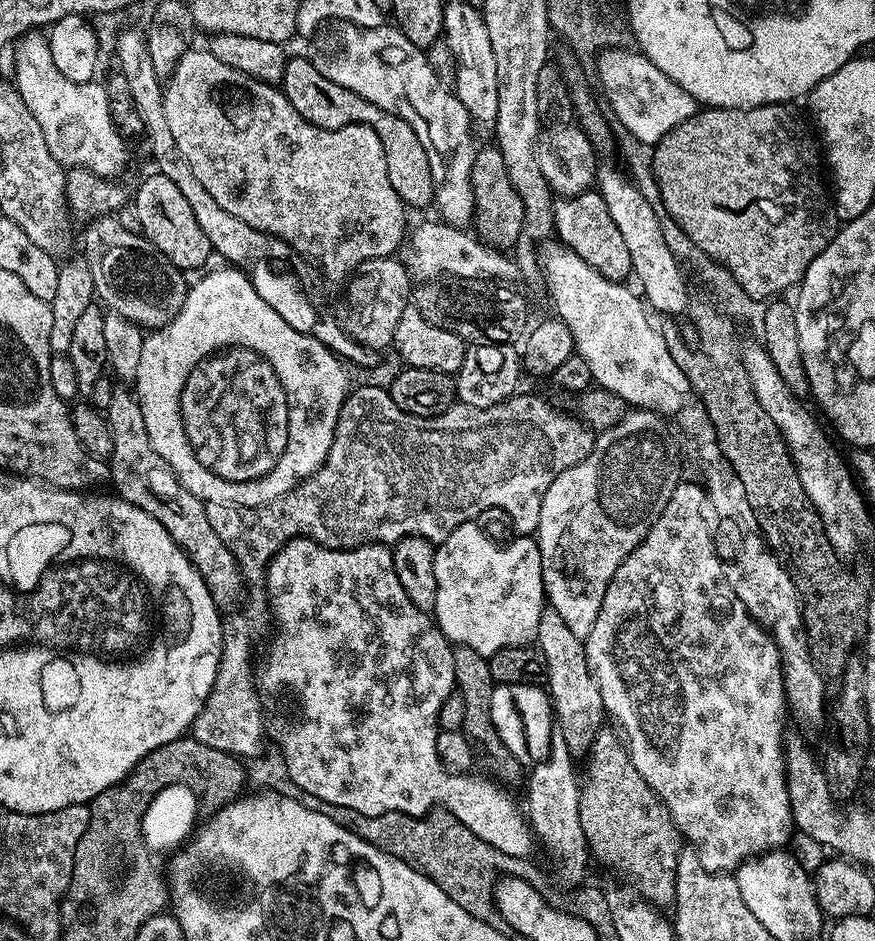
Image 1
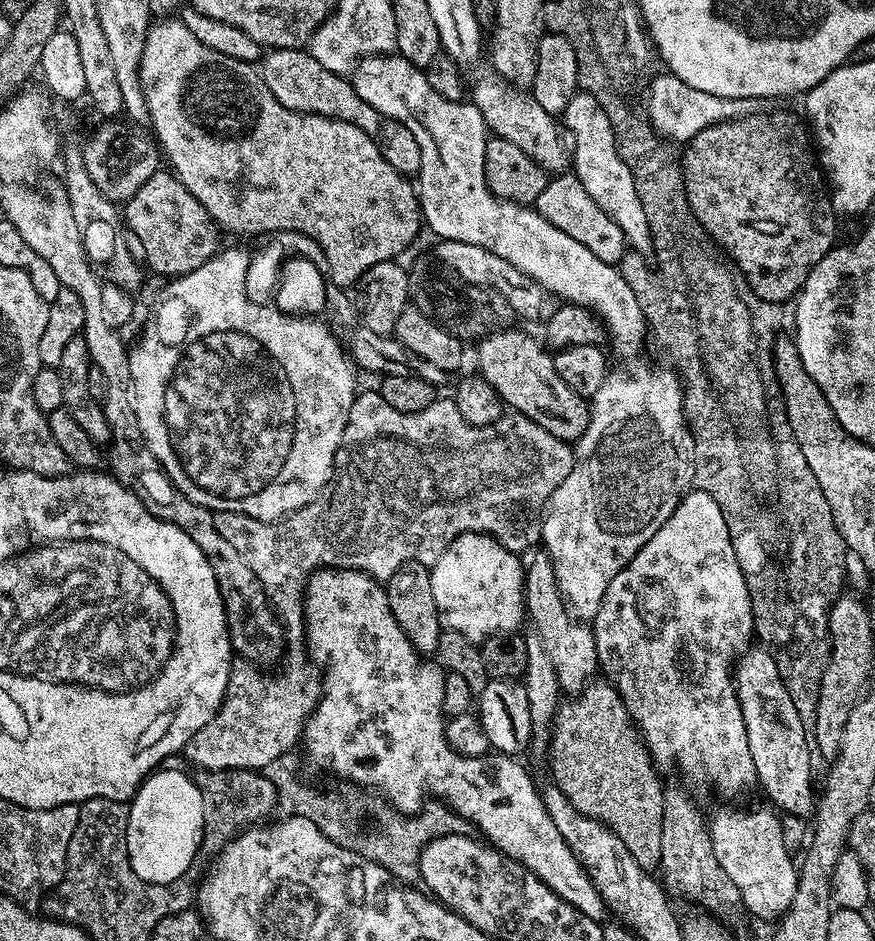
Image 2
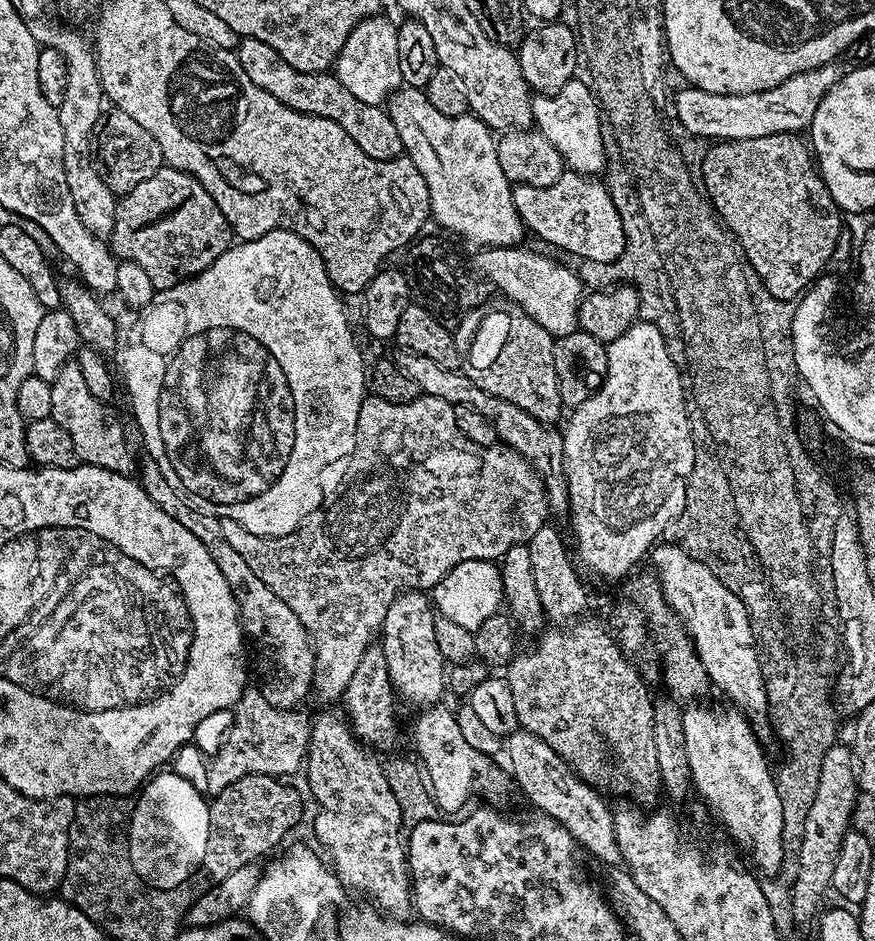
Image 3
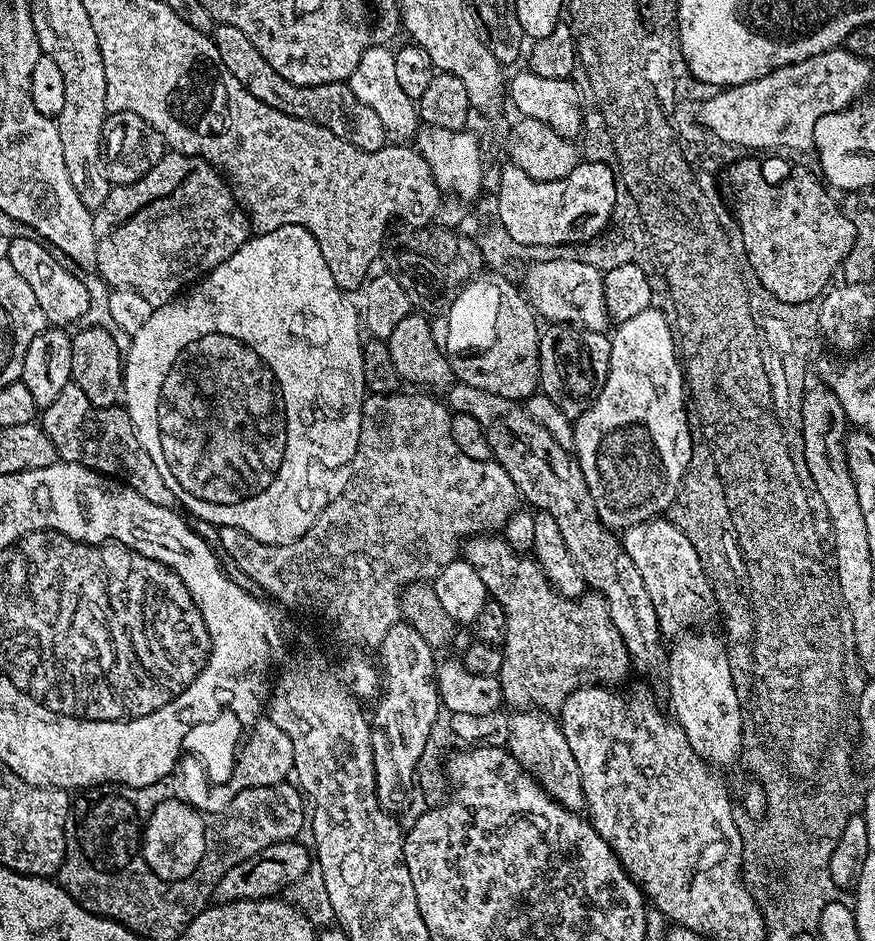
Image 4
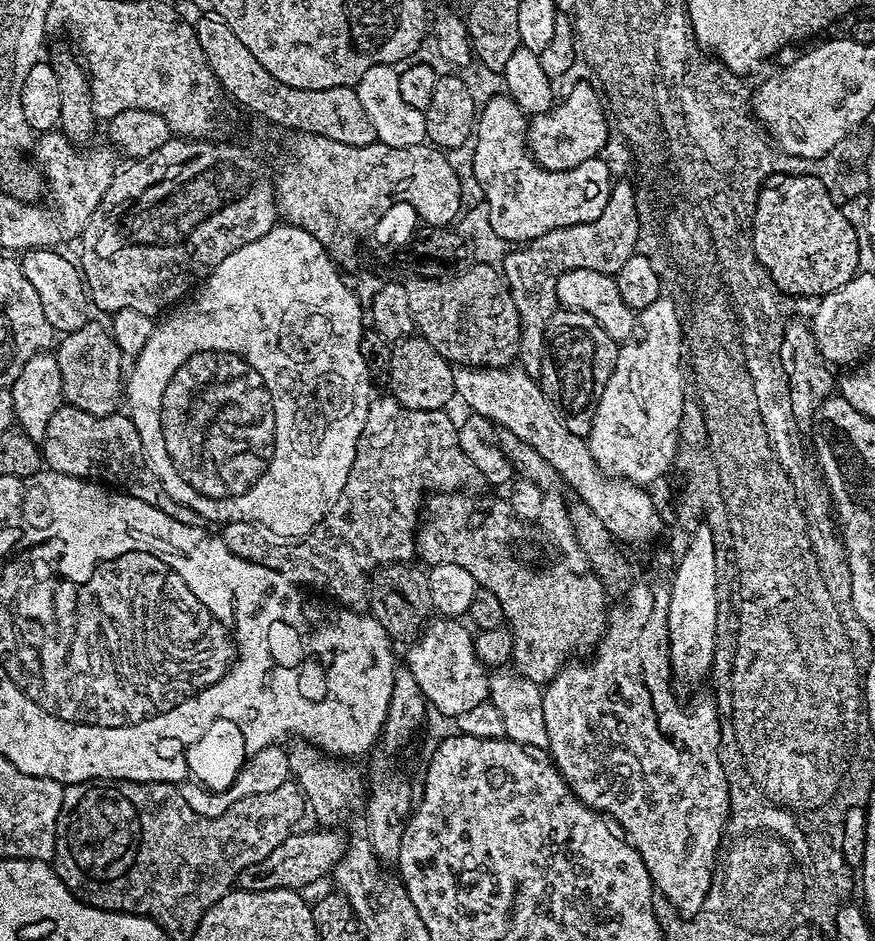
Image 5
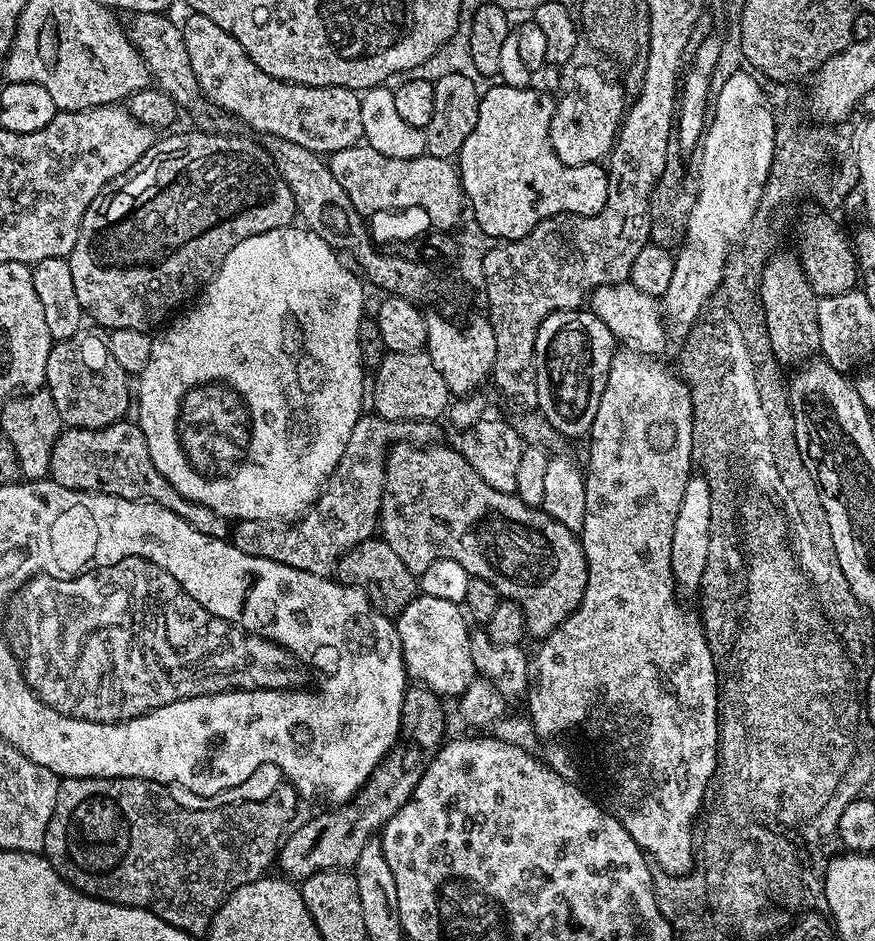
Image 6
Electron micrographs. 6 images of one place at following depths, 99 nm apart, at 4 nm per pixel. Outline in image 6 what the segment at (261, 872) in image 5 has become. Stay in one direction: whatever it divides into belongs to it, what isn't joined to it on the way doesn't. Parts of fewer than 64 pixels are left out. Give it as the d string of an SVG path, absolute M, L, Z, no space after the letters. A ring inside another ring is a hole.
M413 683L411 686L404 689L404 701L402 702L402 714L400 715L400 738L397 740L396 745L391 748L390 751L384 756L384 759L380 761L380 765L370 774L370 778L361 786L360 791L348 801L347 804L342 804L333 807L332 812L324 812L321 816L316 816L313 820L305 822L301 828L293 827L291 831L283 837L282 843L279 847L278 853L278 868L280 868L285 877L293 882L302 882L310 874L315 872L321 872L322 870L338 870L339 868L345 870L355 869L358 858L362 855L362 850L366 850L366 842L370 842L373 838L383 829L386 822L390 822L390 818L394 818L394 814L398 814L398 810L402 810L402 806L406 806L406 802L410 798L410 794L414 794L414 786L418 786L418 782L422 782L422 774L426 774L426 766L430 766L430 762L434 762L434 758L438 754L438 750L446 742L446 735L444 736L444 704L445 701L441 697L437 696L435 692L425 688L422 684Z

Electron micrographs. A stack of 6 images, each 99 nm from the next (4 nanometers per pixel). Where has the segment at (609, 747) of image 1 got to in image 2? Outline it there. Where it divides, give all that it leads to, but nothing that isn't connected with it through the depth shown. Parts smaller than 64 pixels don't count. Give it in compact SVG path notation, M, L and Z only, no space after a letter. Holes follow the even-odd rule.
M600 678L589 683L584 691L565 699L556 711L555 731L552 733L550 757L555 787L566 794L570 806L598 822L602 822L634 854L634 862L649 870L659 869L662 858L662 810L664 809L665 785L660 784L657 765L652 763L640 729L632 722L623 698L607 679Z

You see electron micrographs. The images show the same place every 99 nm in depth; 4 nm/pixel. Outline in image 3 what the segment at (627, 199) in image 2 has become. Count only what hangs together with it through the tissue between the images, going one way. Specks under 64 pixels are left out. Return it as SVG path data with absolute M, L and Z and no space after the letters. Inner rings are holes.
M574 78L551 94L536 94L532 98L532 123L562 154L565 165L581 176L595 177L606 168L607 154L603 146L603 130L599 104L583 79Z

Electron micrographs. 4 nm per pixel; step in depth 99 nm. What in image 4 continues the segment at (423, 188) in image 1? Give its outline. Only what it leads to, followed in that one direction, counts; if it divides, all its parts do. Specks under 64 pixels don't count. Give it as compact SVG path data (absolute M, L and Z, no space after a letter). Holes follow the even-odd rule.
M217 23L210 35L218 46L218 54L222 54L222 62L226 62L226 70L230 70L230 74L234 74L234 78L238 78L238 82L242 82L242 86L250 90L254 98L258 98L258 102L266 102L266 106L274 106L274 110L282 110L282 114L326 126L330 134L338 134L338 138L358 146L358 150L382 150L389 143L386 126L382 126L378 114L374 114L366 102L358 99L347 83L294 86L294 82L286 82L286 78L282 78L282 74L270 66L258 46L254 46L254 42L250 42L242 30L229 24Z

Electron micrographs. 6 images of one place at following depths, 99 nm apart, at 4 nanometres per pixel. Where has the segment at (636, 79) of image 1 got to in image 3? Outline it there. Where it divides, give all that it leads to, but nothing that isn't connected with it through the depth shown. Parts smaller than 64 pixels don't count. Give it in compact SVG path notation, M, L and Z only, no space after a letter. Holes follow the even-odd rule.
M835 63L824 64L821 68L794 74L794 78L786 78L786 82L770 90L750 94L714 94L695 86L684 86L674 96L679 127L708 142L762 138L766 134L783 132L803 133L811 125L814 110L818 110L824 95L840 81L842 72L836 67Z

